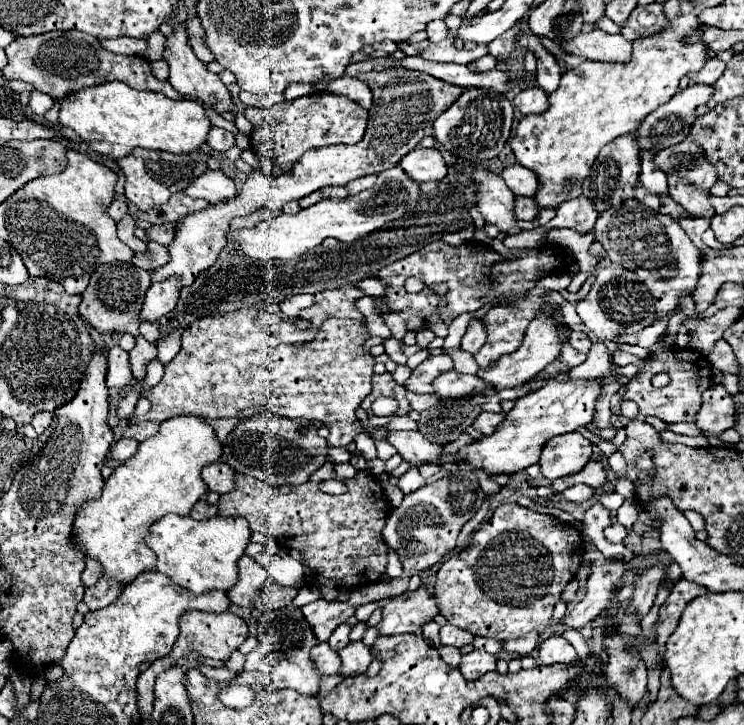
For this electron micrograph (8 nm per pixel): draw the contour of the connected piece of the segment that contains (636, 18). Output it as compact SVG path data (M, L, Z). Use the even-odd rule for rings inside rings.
M658 2L650 3L648 5L638 5L630 19L626 21L626 25L620 29L620 35L628 41L642 37L642 35L652 35L658 33L662 27L666 25L666 17L662 13L662 5Z

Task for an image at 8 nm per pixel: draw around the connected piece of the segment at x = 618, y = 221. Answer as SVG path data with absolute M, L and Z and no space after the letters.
M628 199L616 209L604 211L594 225L596 241L606 249L612 263L618 263L630 271L642 273L642 283L648 287L654 299L654 321L668 317L680 309L680 299L692 295L700 279L702 255L700 249L686 237L682 227L668 215L660 215L652 209L644 209L640 201Z

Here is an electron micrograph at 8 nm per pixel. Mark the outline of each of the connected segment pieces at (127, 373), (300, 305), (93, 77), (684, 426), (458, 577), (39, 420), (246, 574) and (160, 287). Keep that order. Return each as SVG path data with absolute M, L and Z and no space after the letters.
M120 347L110 349L108 353L108 373L106 373L106 385L114 391L132 381L132 367L128 361L128 353Z
M294 295L292 299L280 303L280 315L286 319L294 319L294 317L298 317L298 313L302 309L310 307L312 301L314 301L314 295Z
M50 31L44 35L32 37L16 37L8 47L8 65L4 67L4 79L22 79L32 83L34 89L48 93L52 99L64 99L70 93L78 93L86 87L102 85L108 81L124 81L134 89L146 89L164 93L170 99L182 99L182 95L168 83L158 81L152 71L150 63L138 55L114 55L102 47L102 43L88 33L82 31Z
M676 423L676 425L668 425L670 431L674 433L682 433L682 435L692 435L692 437L706 437L706 433L702 433L694 423Z
M518 503L500 505L492 517L472 535L472 541L460 553L454 553L436 573L434 599L448 623L466 629L472 635L508 641L532 631L546 631L554 605L570 579L574 579L582 559L582 535L574 525L560 523L550 515L520 507Z
M40 413L40 415L36 415L36 417L32 419L32 427L36 429L36 433L38 433L38 435L42 435L42 433L50 427L52 419L54 419L54 415L52 415L52 413Z
M244 555L238 561L238 569L240 569L240 579L228 591L228 597L230 597L232 603L236 603L240 607L252 607L256 597L260 595L262 587L270 579L270 575L256 559L252 559L248 555Z
M168 277L160 283L152 283L144 299L144 313L140 313L142 321L160 319L166 313L174 311L178 297L180 297L180 277Z

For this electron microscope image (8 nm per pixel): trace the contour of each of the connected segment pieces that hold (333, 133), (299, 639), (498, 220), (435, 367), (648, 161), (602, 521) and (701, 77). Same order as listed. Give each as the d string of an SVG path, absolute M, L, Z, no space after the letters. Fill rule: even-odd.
M312 93L294 101L282 101L266 109L246 109L246 119L254 125L250 135L252 151L268 157L282 173L290 173L292 165L310 149L328 145L352 145L364 137L368 111L356 105L346 95L334 93Z
M288 607L278 611L266 611L258 619L258 631L262 631L258 633L258 647L246 655L244 671L264 671L280 687L294 689L308 697L316 697L320 693L320 681L324 675L316 669L316 665L312 665L310 649L314 645L314 635L300 609Z
M476 169L472 173L472 179L478 183L478 211L482 213L484 221L488 225L494 225L500 233L508 233L512 227L516 227L516 197L504 185L504 179L484 169Z
M432 355L412 371L404 387L414 393L434 393L432 381L446 371L452 371L452 357L450 355Z
M642 153L642 171L640 171L640 185L654 193L654 195L666 195L668 193L668 181L664 173L656 165L652 165L654 153Z
M596 503L592 505L586 513L584 519L578 523L580 531L584 537L588 537L602 553L604 557L616 557L616 555L624 555L622 553L622 545L612 545L604 539L602 531L610 525L610 513L604 509L604 505Z
M708 59L708 63L700 69L700 71L696 71L696 73L688 73L688 79L690 79L690 83L694 83L694 85L700 85L700 83L704 83L704 85L714 85L716 83L716 79L720 77L724 73L724 63L720 61L720 59Z

